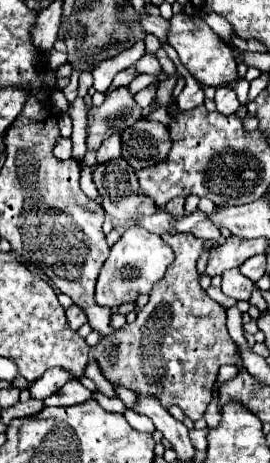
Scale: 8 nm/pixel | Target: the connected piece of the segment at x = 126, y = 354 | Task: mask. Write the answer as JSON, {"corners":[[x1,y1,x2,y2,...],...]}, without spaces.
{"corners":[[192,233,168,235,168,237,162,237,162,239,174,249,176,259,174,259,172,265,166,269,166,275,162,277,162,281,158,281,158,285,154,285,154,289,152,289,152,293,150,293,148,305,144,305,144,307,138,311,138,315,136,315,136,319,134,319,132,323,128,323,122,331,116,331,114,337,100,339,98,345,90,347,90,357,94,357,94,359,98,361,98,365,100,365,102,373,104,373,104,377,106,377,110,383,124,385,124,387,128,387,128,389,132,389,132,391,138,391,138,393,154,393,154,395,162,401,162,407,178,405,178,407,184,411,186,417,190,417,192,421,198,421,198,419,202,419,202,415,204,415,208,403,212,401,212,391,210,391,210,389,212,389,212,385,214,385,214,379,216,379,216,375,218,375,218,369,220,369,222,365,236,365,240,357,238,357,238,347,236,347,236,343,232,341,232,337,230,337,230,333,228,333,228,327,226,327,226,309,224,309,222,305,218,305,214,299,210,299,208,293,200,287,200,275,196,273,196,261,198,261,198,257,200,257,202,251,204,251,206,239,198,239,198,237,194,237]]}

